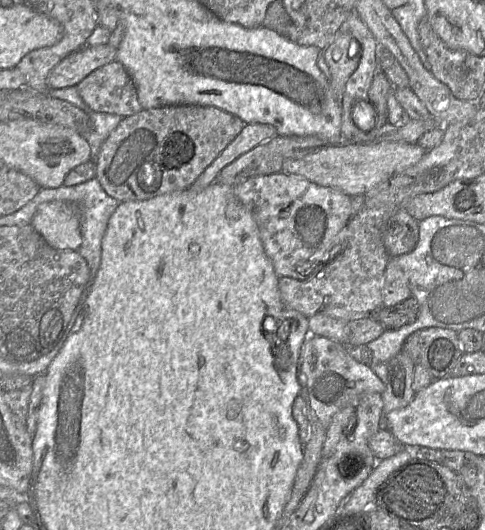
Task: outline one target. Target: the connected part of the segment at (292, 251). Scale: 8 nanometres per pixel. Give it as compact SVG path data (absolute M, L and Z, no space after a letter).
M282 171L269 175L249 177L234 185L233 191L239 202L251 211L258 227L264 251L272 262L274 271L278 278L291 277L297 280L307 280L314 277L319 271L321 265L328 261L328 255L330 255L332 247L336 244L337 235L347 225L348 221L352 217L352 198L349 195L334 188L317 185L304 177L291 175Z

